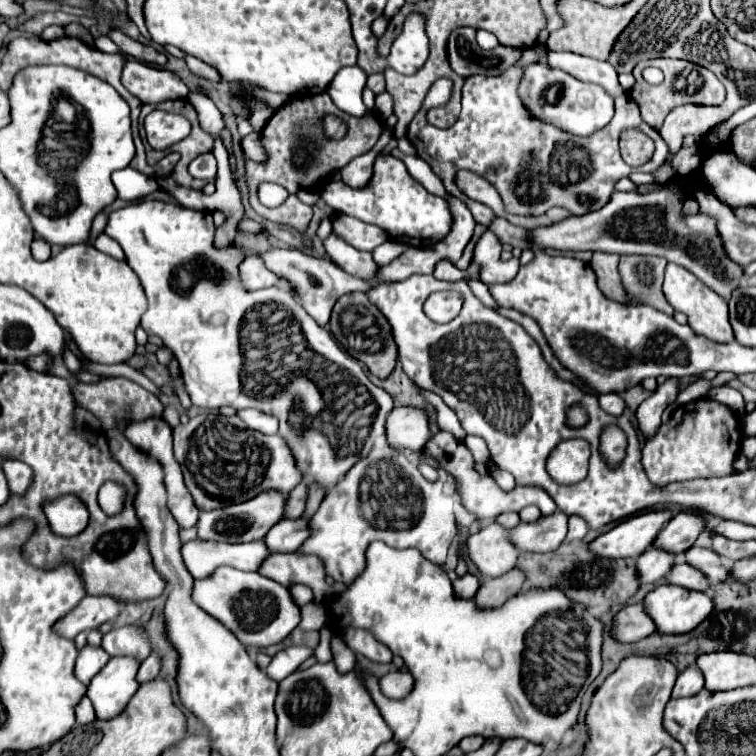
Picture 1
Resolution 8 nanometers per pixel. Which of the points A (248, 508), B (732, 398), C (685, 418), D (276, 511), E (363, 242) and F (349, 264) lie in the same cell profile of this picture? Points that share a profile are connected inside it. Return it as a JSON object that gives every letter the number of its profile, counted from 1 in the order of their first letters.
{"A":1,"B":2,"C":3,"D":1,"E":4,"F":5}

